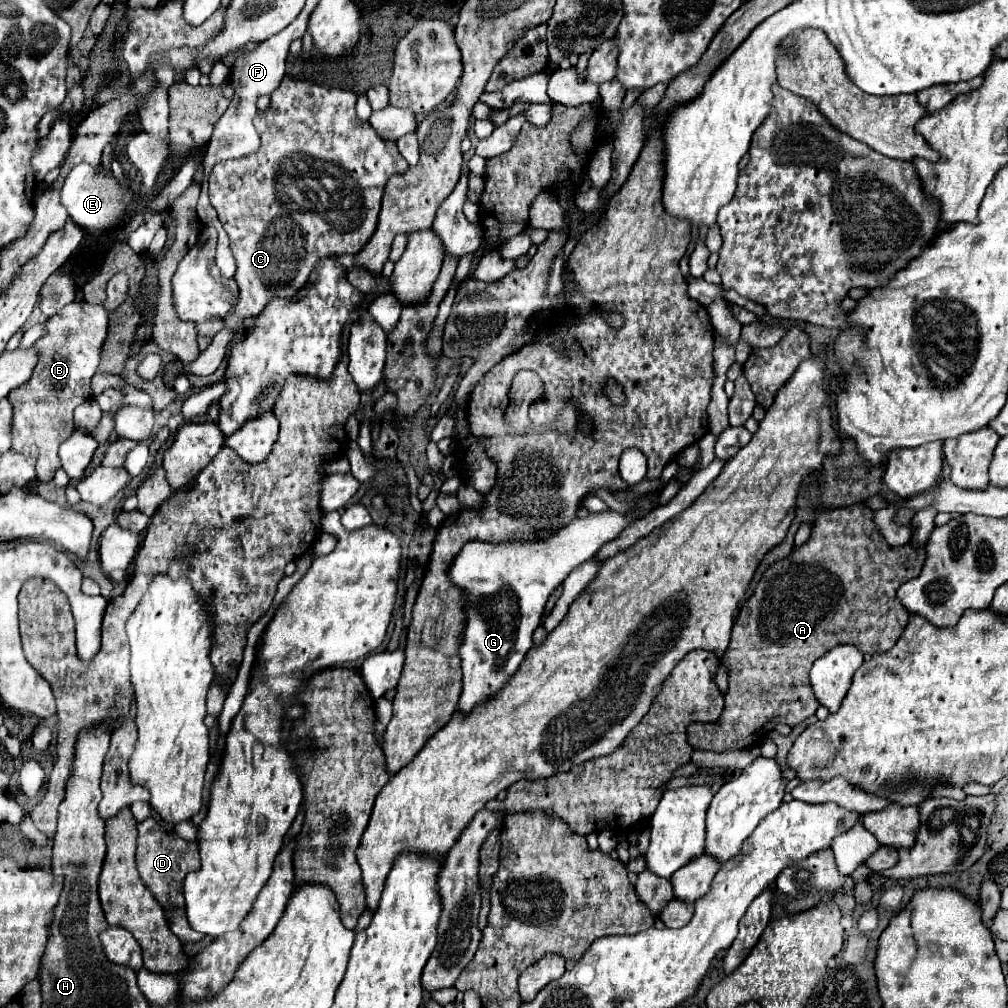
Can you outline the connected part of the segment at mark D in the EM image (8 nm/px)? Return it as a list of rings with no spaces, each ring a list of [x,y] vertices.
[[[146,818],[138,824],[138,850],[136,850],[136,864],[142,882],[148,890],[156,896],[164,910],[172,906],[184,906],[182,898],[182,880],[188,872],[200,868],[200,854],[196,842],[188,842],[180,838],[173,831],[168,832],[160,826],[158,820]]]

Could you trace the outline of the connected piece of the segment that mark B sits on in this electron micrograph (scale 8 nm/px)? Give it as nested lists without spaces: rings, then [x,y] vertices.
[[[124,272],[112,276],[112,280],[106,286],[106,300],[104,304],[88,304],[84,300],[74,300],[66,304],[60,312],[50,316],[46,320],[46,334],[36,340],[34,348],[38,350],[38,364],[32,372],[32,378],[22,384],[22,388],[14,388],[10,392],[8,400],[14,404],[14,424],[12,424],[12,452],[20,452],[22,448],[34,444],[38,446],[38,460],[36,460],[36,476],[40,482],[50,482],[54,472],[60,468],[60,458],[58,458],[58,446],[74,432],[74,422],[72,422],[72,412],[78,404],[88,400],[92,396],[90,390],[90,380],[96,372],[96,366],[100,362],[100,348],[106,338],[108,330],[108,320],[110,312],[114,306],[120,306],[128,298],[128,276]]]

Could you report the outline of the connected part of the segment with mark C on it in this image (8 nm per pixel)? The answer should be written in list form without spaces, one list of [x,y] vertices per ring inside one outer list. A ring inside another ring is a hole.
[[[284,78],[270,100],[270,110],[258,112],[254,118],[260,136],[258,152],[218,162],[210,174],[210,200],[230,236],[230,248],[238,264],[234,278],[240,286],[240,302],[224,318],[228,326],[256,316],[274,296],[294,296],[320,256],[356,256],[376,232],[380,200],[388,178],[408,170],[396,142],[382,140],[368,122],[356,116],[354,92]]]

